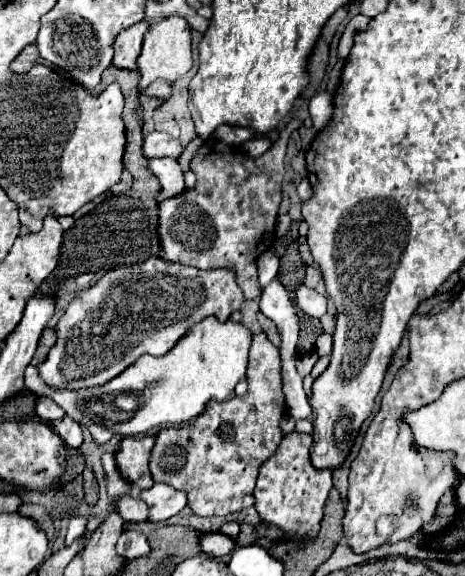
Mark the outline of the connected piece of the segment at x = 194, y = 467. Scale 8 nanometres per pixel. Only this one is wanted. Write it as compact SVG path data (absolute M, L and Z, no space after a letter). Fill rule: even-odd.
M254 335L252 349L250 349L250 363L248 363L248 393L240 399L220 401L208 405L208 409L192 421L192 425L180 427L166 427L160 429L156 435L156 445L150 455L150 471L156 483L168 483L174 489L182 489L188 493L188 505L198 517L212 517L212 515L230 515L254 505L254 485L258 469L264 461L268 461L280 445L282 431L280 419L284 415L284 393L282 393L282 379L280 379L280 357L278 349L268 341L266 335Z

